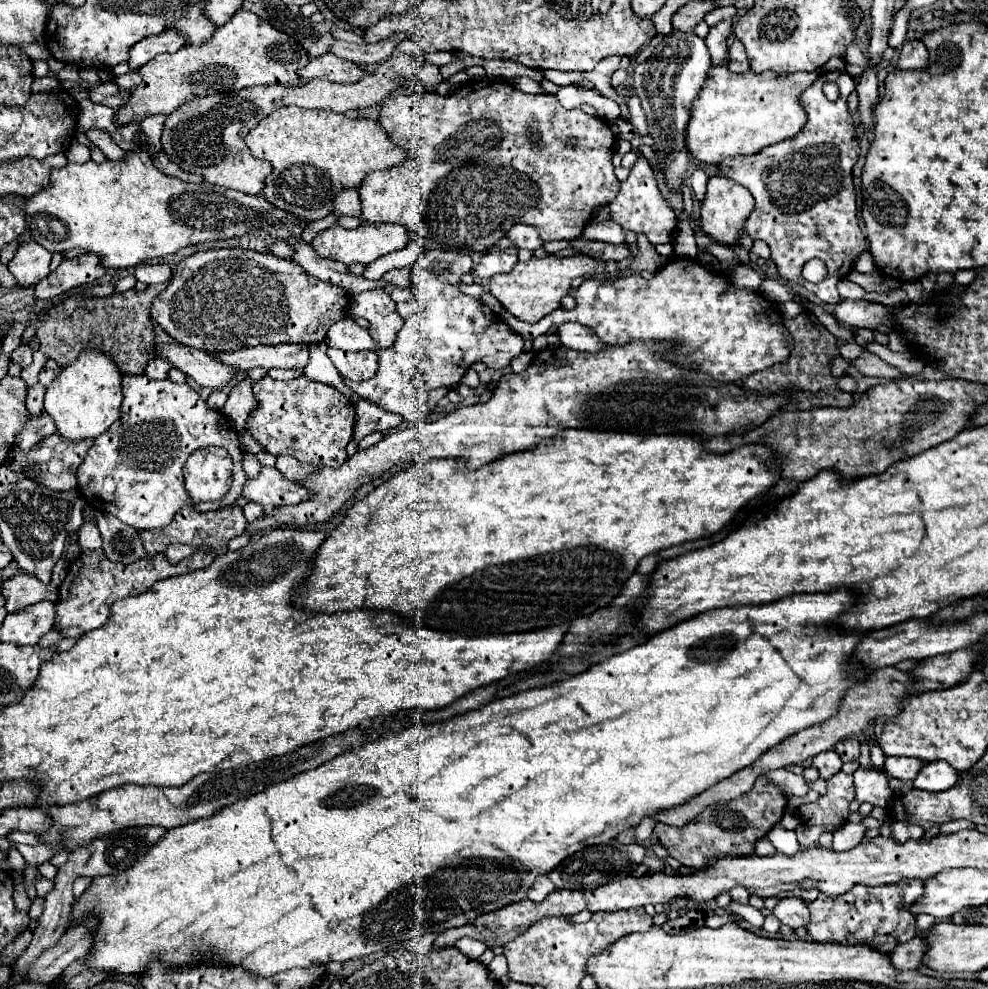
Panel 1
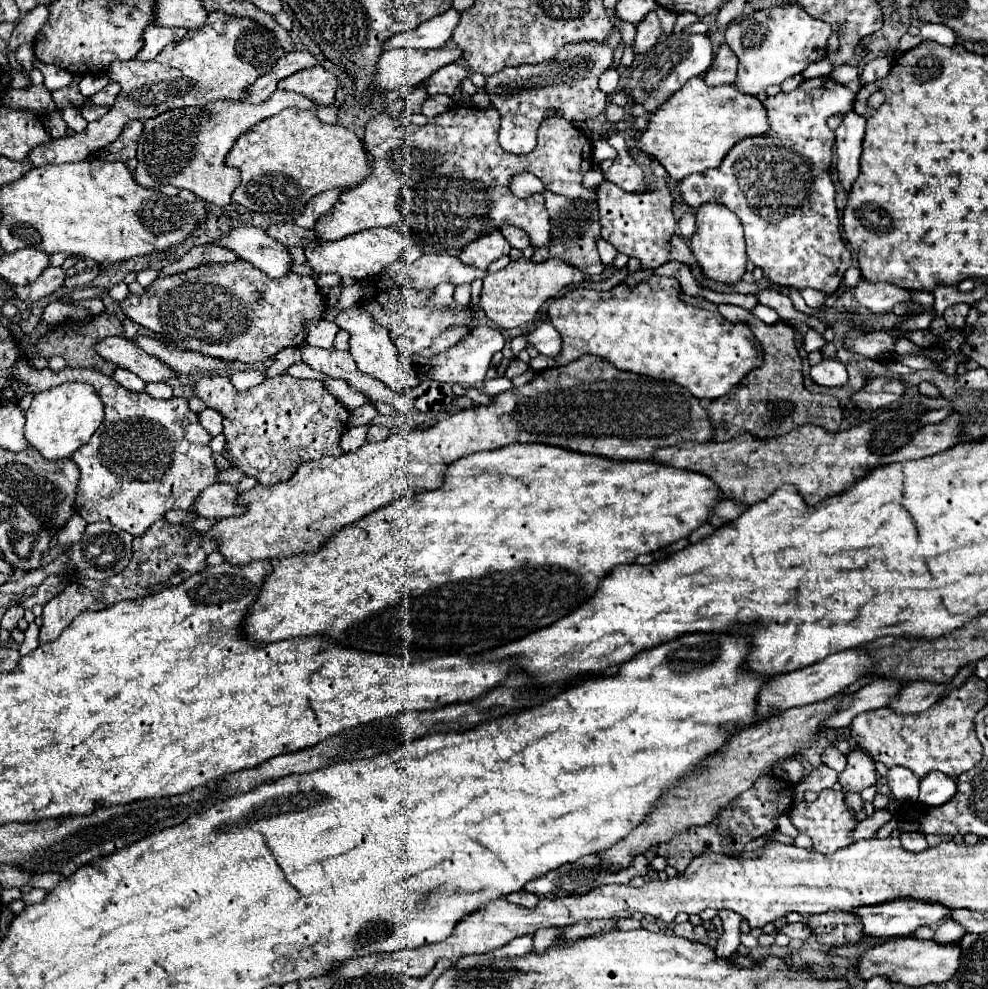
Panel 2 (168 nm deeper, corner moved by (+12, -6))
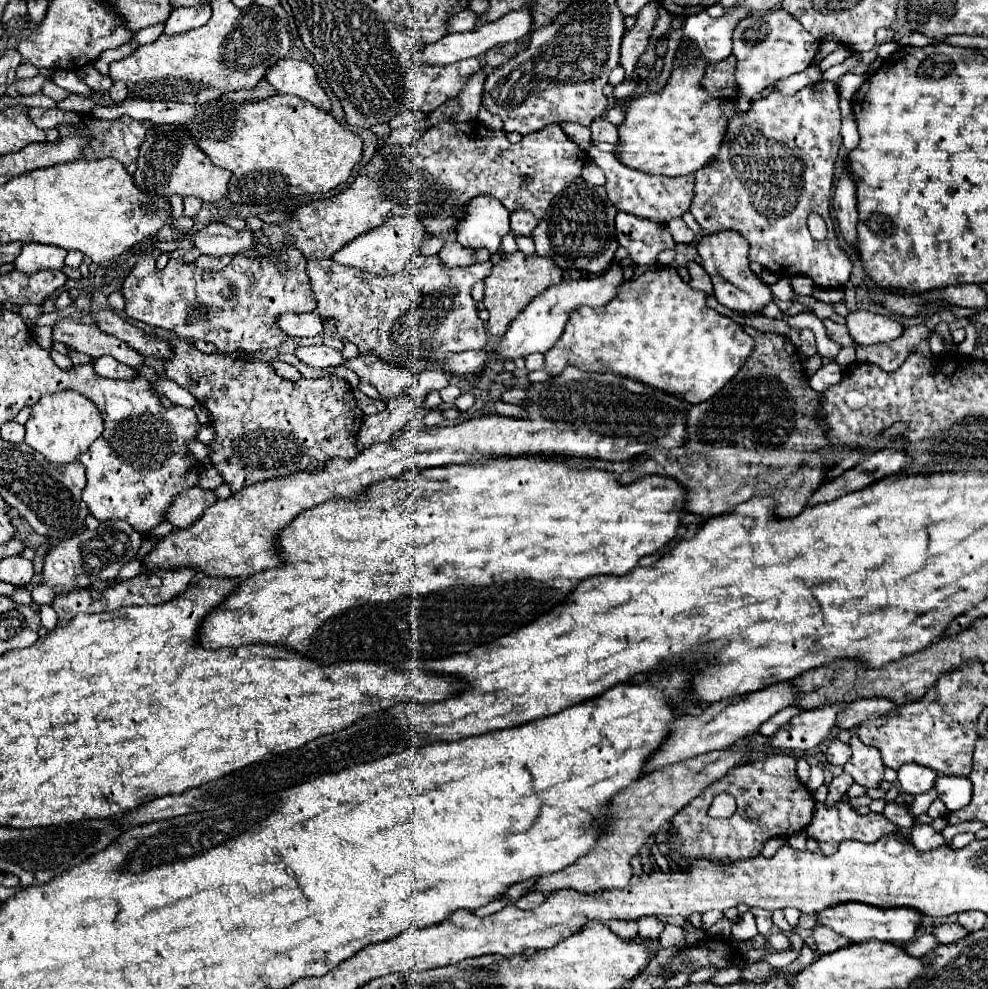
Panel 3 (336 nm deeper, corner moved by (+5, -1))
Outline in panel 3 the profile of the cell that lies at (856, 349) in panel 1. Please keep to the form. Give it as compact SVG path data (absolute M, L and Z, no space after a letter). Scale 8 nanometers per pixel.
M829 361L825 363L821 369L817 369L813 375L811 375L811 387L819 393L823 393L825 389L837 385L845 375L845 367L841 367L837 361Z

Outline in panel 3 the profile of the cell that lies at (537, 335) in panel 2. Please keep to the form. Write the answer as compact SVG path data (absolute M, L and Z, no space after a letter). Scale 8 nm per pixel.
M611 265L605 273L601 273L599 277L589 277L589 279L573 279L573 281L565 281L557 287L547 289L545 293L541 293L537 299L531 301L531 305L525 307L525 311L519 313L519 317L509 325L509 331L503 337L503 343L499 343L495 355L491 357L491 361L495 357L499 357L501 361L505 359L517 359L517 357L527 357L531 353L545 353L549 351L563 334L564 327L569 321L569 315L573 309L589 305L589 307L603 307L607 303L607 299L611 299L617 291L617 285L621 285L623 281L623 273L617 265Z

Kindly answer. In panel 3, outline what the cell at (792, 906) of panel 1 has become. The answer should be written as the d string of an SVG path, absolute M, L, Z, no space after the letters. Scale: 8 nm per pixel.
M815 925L811 929L811 937L815 939L815 945L817 945L817 951L819 953L833 953L833 951L837 951L841 947L851 945L849 939L837 935L833 929L829 929L825 925Z

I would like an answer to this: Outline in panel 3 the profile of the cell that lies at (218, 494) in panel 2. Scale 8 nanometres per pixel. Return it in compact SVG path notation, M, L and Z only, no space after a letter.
M201 487L185 489L179 493L179 497L175 497L175 501L169 509L169 515L165 515L165 519L171 521L179 529L189 527L215 501L217 501L217 495L211 489L201 489Z

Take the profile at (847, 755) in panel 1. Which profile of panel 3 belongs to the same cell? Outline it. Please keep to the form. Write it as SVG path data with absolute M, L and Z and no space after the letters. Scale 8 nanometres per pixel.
M833 739L825 751L825 757L831 765L845 765L851 759L851 749L849 749L849 745L841 743L839 739Z

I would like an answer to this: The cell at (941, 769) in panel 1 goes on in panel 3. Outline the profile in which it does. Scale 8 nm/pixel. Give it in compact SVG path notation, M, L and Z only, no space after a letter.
M939 775L935 781L935 789L949 811L963 809L971 801L971 781L967 777Z

